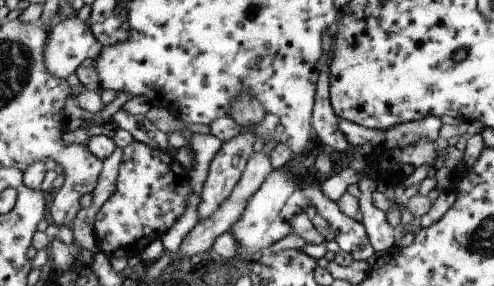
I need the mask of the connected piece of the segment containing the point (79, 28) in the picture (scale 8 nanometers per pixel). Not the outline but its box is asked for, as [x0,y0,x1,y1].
[45,16,99,80]

